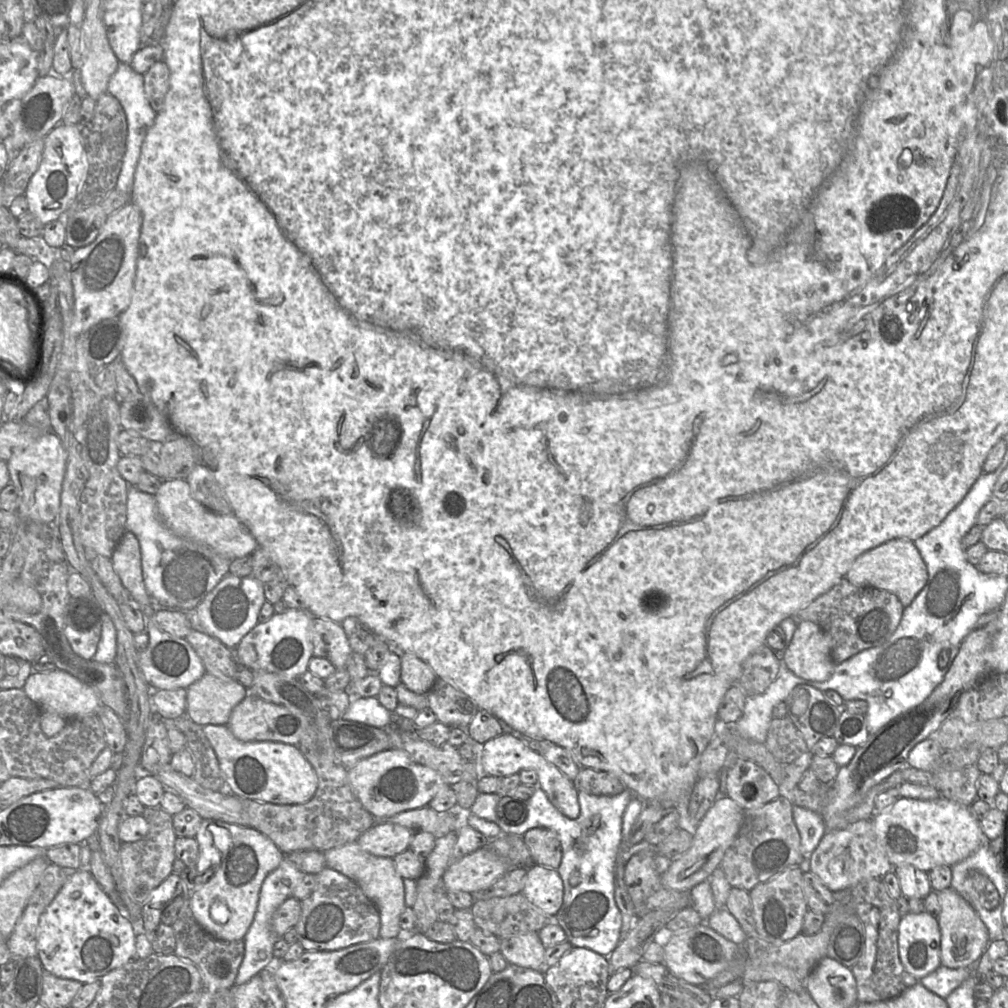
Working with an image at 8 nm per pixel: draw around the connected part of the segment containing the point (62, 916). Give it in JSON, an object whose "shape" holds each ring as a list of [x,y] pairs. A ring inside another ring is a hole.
{"shape":[[[77,869],[40,916],[37,956],[52,975],[82,984],[100,980],[133,960],[135,925],[123,917],[89,870]]]}

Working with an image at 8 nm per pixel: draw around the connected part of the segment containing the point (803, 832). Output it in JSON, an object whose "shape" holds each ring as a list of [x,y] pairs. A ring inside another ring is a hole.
{"shape":[[[792,805],[792,815],[800,836],[800,851],[810,857],[826,832],[822,816],[804,807]]]}

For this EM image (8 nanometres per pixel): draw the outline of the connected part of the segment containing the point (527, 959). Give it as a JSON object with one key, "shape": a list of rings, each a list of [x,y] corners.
{"shape":[[[527,932],[500,939],[500,953],[508,964],[544,972],[545,947],[537,932]]]}

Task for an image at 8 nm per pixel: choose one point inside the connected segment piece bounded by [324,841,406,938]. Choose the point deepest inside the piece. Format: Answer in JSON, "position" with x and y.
{"position":[377,877]}

